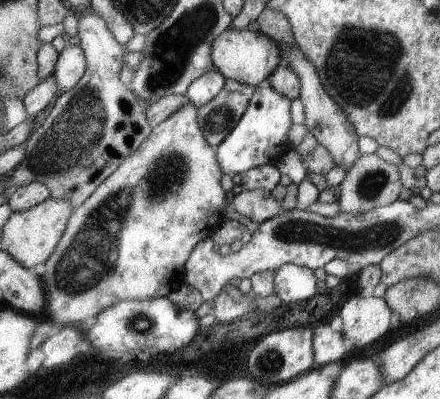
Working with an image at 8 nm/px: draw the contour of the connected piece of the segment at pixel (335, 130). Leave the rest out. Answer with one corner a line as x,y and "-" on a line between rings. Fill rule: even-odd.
278,43
278,48
282,49
282,59
289,59
289,67
299,77
299,99
301,99
305,106
304,125
307,126
310,133
313,133
315,140
329,151
329,154
333,157
333,164
337,165
337,167
343,167
345,171
349,171
351,165
354,165
355,161
358,161
361,156
358,149
358,139
360,137
357,131
351,125
350,119
347,118
342,107
326,93
317,67
303,54
302,49
297,46
297,43
295,45

